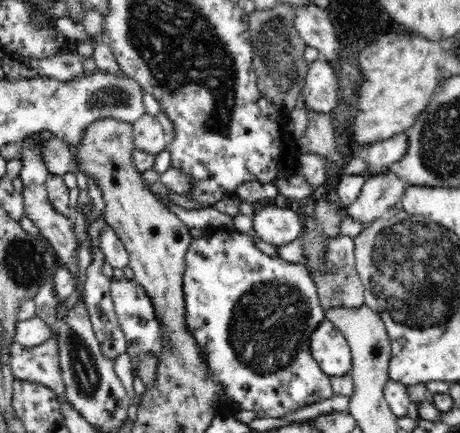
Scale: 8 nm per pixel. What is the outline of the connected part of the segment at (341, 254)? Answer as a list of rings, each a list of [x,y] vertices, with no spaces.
[[[339,236],[330,240],[328,257],[333,262],[333,271],[325,276],[313,276],[324,309],[343,304],[355,308],[365,303],[361,281],[356,273],[354,238]]]

